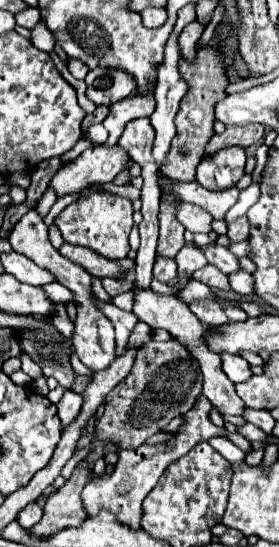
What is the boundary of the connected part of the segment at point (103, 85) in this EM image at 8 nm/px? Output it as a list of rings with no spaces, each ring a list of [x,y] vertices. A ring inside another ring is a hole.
[[[117,68],[89,70],[85,82],[87,82],[87,98],[97,106],[101,104],[109,106],[113,102],[119,102],[131,96],[135,90],[133,78],[127,72]]]

